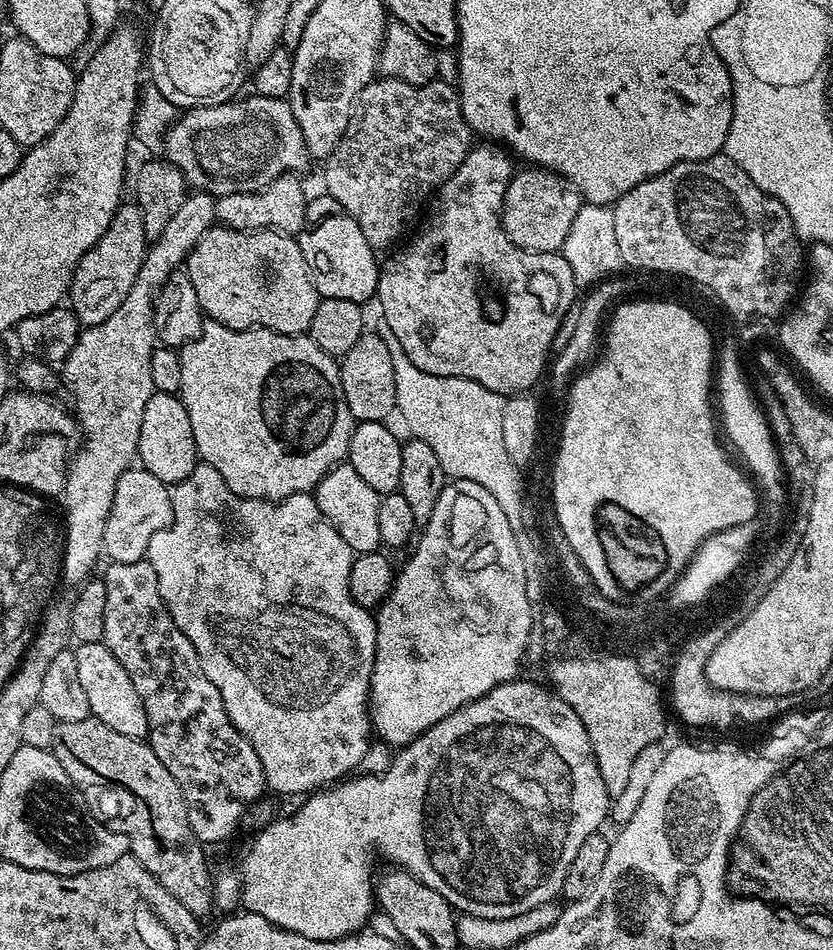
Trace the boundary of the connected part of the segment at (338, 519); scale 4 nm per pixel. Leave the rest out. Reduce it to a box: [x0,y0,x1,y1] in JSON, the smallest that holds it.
[314,462,381,553]

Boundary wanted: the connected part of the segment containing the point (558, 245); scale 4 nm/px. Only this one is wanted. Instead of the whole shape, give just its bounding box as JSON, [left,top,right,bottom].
[500,166,581,253]

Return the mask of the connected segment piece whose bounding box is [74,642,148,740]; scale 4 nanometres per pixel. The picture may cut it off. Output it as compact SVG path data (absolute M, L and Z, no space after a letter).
M103 642L99 644L76 644L76 670L78 682L86 694L86 702L90 702L90 713L95 719L106 722L110 730L118 730L118 734L126 734L126 738L144 740L148 734L146 722L146 706L142 706L142 698L138 698L138 690L134 690L134 682L130 682L130 674L122 670L122 662L110 654Z

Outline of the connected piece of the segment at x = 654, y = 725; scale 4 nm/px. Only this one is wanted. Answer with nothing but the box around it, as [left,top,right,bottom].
[551,657,664,798]

